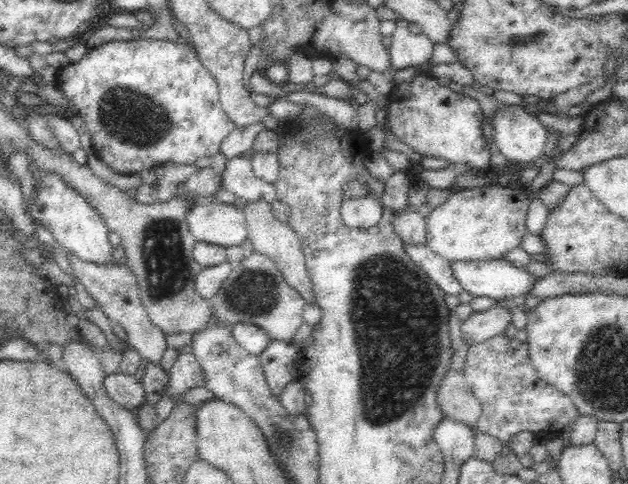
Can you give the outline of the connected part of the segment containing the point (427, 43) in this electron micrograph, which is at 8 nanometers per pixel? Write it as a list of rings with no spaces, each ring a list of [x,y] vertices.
[[[404,18],[395,21],[396,29],[391,34],[392,43],[388,47],[390,65],[397,69],[418,65],[429,71],[432,67],[432,45],[434,42],[422,32],[414,34],[408,30],[409,22]]]

